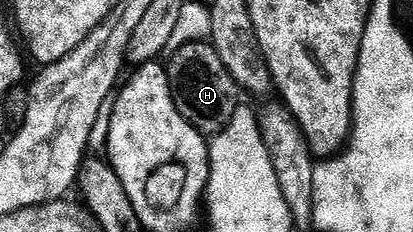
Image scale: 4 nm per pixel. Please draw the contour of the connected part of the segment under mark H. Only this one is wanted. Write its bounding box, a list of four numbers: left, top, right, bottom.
[167,41,242,136]

